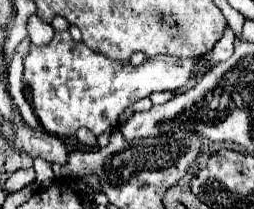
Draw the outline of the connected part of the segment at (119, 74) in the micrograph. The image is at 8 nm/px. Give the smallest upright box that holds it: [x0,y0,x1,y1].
[24,31,210,137]

